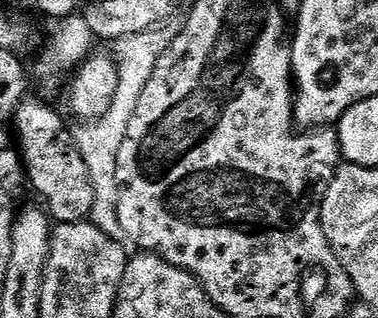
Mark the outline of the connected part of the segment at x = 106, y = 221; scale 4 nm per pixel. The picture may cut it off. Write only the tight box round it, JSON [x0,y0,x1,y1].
[74,24,176,256]

